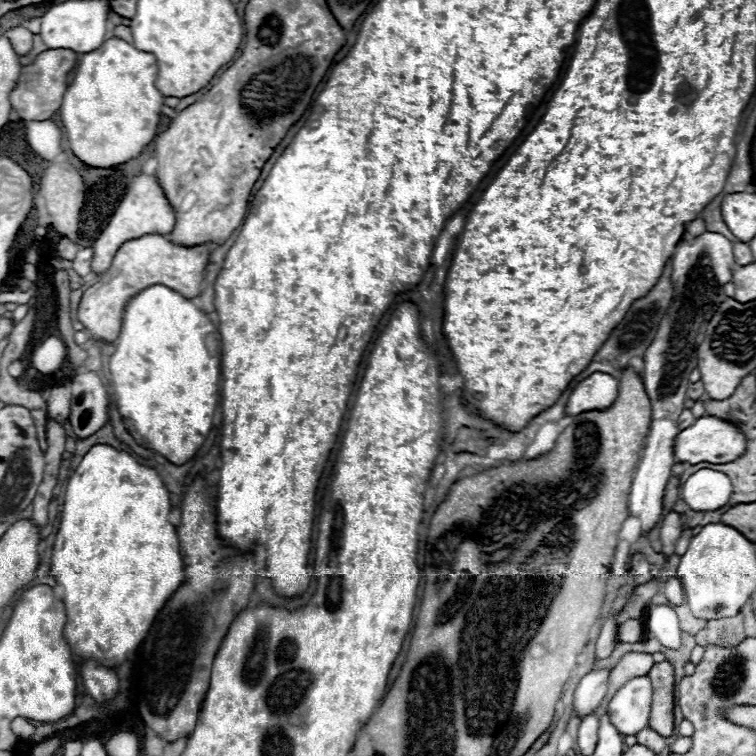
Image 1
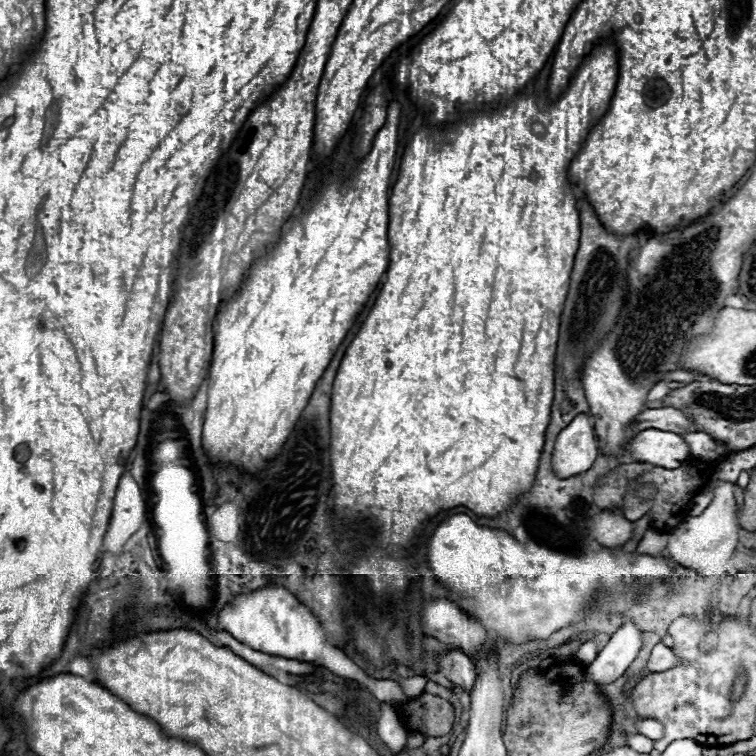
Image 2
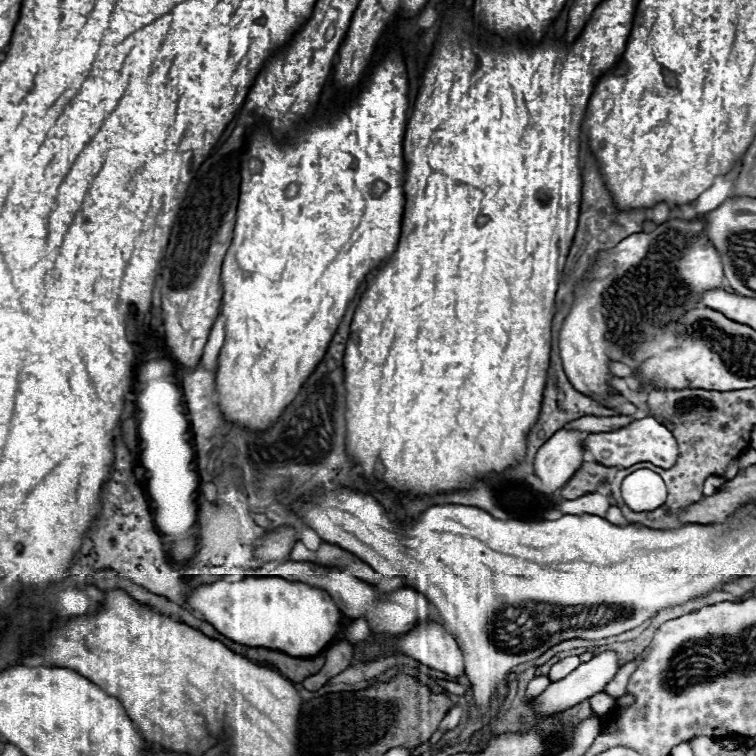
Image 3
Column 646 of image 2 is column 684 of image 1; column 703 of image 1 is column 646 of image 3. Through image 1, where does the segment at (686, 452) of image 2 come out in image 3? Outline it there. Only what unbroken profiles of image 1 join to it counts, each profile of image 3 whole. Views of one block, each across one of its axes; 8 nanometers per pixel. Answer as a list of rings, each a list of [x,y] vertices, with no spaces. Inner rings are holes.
[[[650,416],[642,420],[634,420],[630,426],[620,428],[616,432],[592,432],[586,436],[584,446],[594,456],[596,462],[604,466],[618,466],[618,468],[634,466],[638,462],[652,462],[660,468],[672,468],[678,458],[678,444],[672,432],[666,430],[656,418],[650,418]]]

